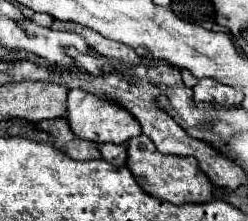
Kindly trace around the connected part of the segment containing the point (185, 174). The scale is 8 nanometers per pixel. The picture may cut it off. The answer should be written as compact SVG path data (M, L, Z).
M145 135L133 137L127 145L129 159L127 167L135 175L137 183L153 197L175 203L175 205L185 205L185 203L207 203L211 201L211 183L205 177L205 173L199 169L195 157L177 157L177 155L163 155L155 149L153 141Z

